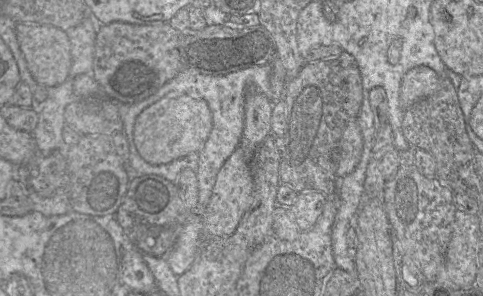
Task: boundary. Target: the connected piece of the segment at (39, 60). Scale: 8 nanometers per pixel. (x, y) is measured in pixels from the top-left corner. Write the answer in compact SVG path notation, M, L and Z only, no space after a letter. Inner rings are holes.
M17 23L16 36L27 68L38 84L51 88L69 78L72 65L71 42L65 31L51 25Z

